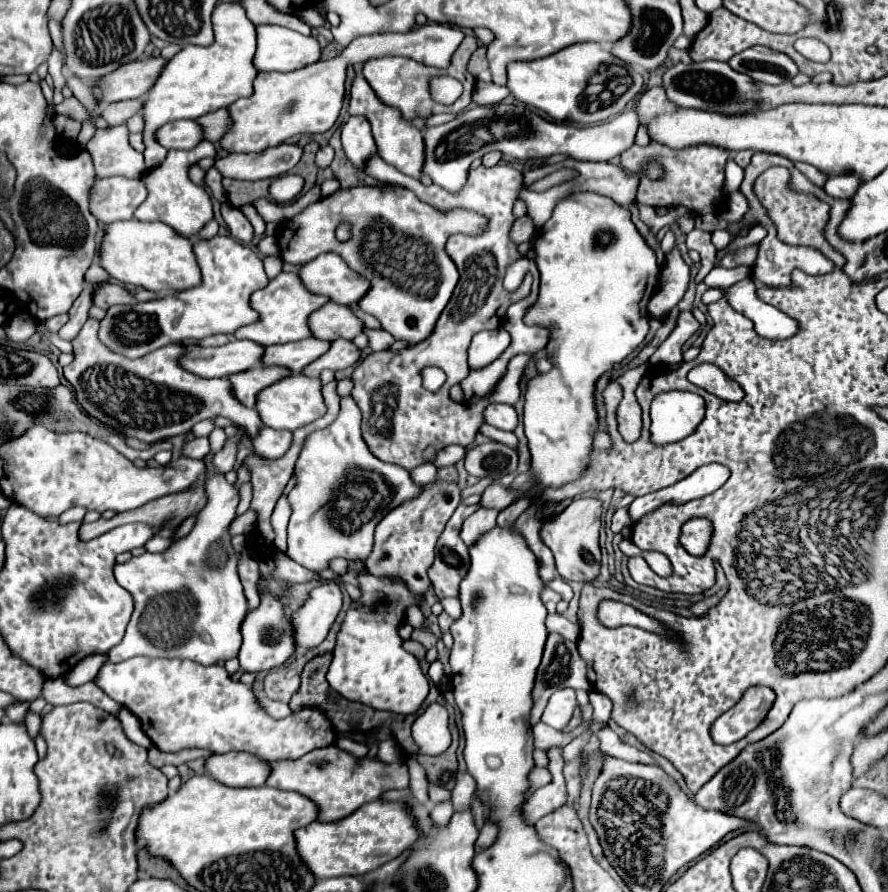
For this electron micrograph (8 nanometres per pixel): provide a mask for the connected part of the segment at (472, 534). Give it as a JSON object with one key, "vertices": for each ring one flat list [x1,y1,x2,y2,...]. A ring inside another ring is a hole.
{"vertices":[[478,509,476,513,472,513,466,521,464,521,464,525,462,525,462,533,460,533,460,537,462,537,462,541,468,545,468,547,472,547,484,533,488,533,490,529,494,529,494,525,496,525,496,515,498,513,494,513,494,509]]}

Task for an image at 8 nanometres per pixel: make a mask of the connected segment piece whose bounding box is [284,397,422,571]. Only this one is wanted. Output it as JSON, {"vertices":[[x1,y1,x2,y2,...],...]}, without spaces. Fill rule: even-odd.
{"vertices":[[344,397,340,401,340,413,338,413,336,421,332,425,328,425,326,429,314,431,306,439,306,445,296,461,294,475,298,479,298,483,288,493,292,515,288,521,288,547,284,553,292,561,300,563,302,567,306,567,310,571,328,569,330,561,336,557,342,557,348,563,366,559,372,549,372,543,374,543,372,535,374,535,374,527,378,525,378,521,386,513,390,513,390,509,394,509,394,505,400,505,402,501,416,497,422,489,420,485,414,485,414,481,410,479,406,469,402,469,400,465,384,463,370,453,370,449,360,433,360,421,362,421,362,413,360,413,358,405,354,405,352,397]]}

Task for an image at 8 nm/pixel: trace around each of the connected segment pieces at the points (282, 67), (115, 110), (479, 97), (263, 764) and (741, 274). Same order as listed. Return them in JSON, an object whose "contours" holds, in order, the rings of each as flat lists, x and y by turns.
{"contours":[[[278,25,258,27,258,51,254,65,258,71,296,71,322,57,318,39,304,37]],[[144,99,118,101,118,103,110,103,110,105,102,111,102,117,104,117,110,125,122,125,126,119,130,119,130,117,136,115,136,113,140,113,142,107,144,107]],[[480,81,480,83,476,83,472,101,478,105,496,105,496,103,504,101,508,95,510,95,510,91,506,87,494,85,492,81]],[[252,753,212,755,206,763,208,773,230,787,262,787,272,771,270,763]],[[717,265,708,273,703,282,708,288,727,288,748,277,750,271,751,268,744,265,731,269]]]}

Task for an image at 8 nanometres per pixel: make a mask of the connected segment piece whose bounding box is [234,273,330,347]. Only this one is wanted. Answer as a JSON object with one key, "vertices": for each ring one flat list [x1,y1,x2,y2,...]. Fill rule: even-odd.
{"vertices":[[280,273,276,279,270,281,266,289,260,289,252,295,252,307,260,313,260,321,248,327,238,329,234,335,236,339,252,339,264,347,268,345,278,345,278,343,290,343,290,341,300,341,306,337,312,337,312,331,308,327,308,317,320,309,324,303,330,299,324,295,314,295,308,291,298,277,298,273]]}

